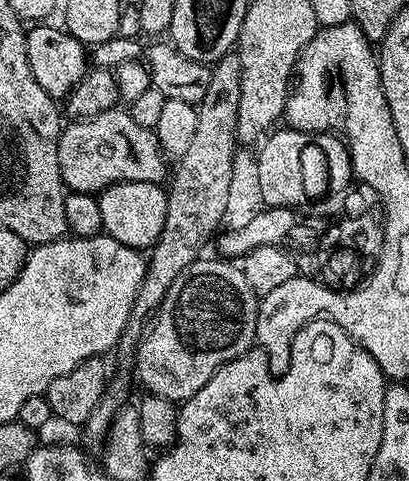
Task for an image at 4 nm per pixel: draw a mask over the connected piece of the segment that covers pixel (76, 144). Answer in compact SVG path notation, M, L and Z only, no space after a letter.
M126 109L67 122L58 137L58 160L63 184L70 191L89 195L101 193L113 183L124 181L161 184L162 178L168 175L168 160L162 153L157 134L149 127L136 125Z

